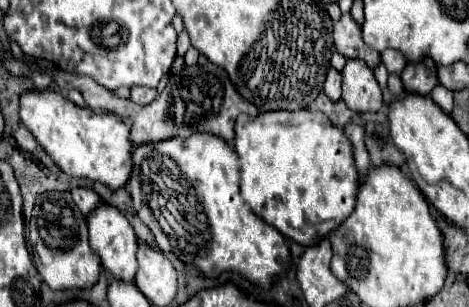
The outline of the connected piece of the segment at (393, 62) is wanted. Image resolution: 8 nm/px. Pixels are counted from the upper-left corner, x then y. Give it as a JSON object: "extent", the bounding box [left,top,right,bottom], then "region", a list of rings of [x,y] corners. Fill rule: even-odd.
{"extent":[382,49,406,73],"region":[[[386,49],[386,51],[382,51],[382,63],[386,65],[386,69],[390,73],[400,73],[402,67],[406,65],[406,57],[398,49]]]}

